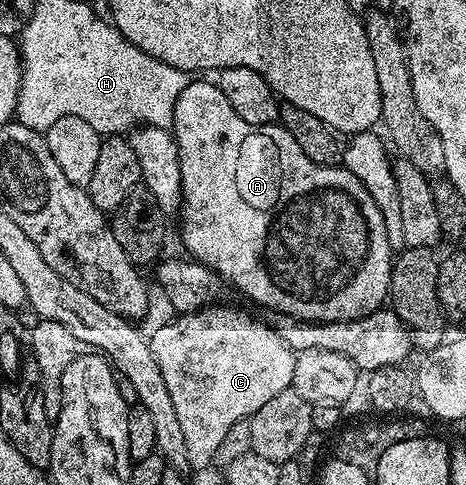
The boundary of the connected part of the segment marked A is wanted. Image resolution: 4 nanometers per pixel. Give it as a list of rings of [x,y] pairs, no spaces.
[[[188,80],[185,91],[177,95],[177,103],[173,107],[173,119],[171,120],[170,132],[175,139],[175,145],[179,148],[180,163],[180,187],[181,211],[183,209],[183,221],[187,226],[183,229],[183,245],[188,249],[194,260],[210,267],[220,278],[232,281],[245,296],[251,301],[256,301],[259,305],[264,305],[267,309],[276,309],[274,312],[288,317],[298,317],[300,321],[352,321],[358,317],[364,317],[377,310],[388,300],[391,287],[391,266],[393,264],[393,250],[389,243],[389,231],[385,227],[383,213],[373,203],[373,195],[363,186],[363,181],[356,177],[351,177],[351,241],[339,241],[339,225],[331,221],[335,213],[331,210],[331,205],[327,202],[327,193],[323,190],[324,166],[313,163],[305,151],[289,135],[289,131],[283,128],[282,124],[273,125],[250,125],[233,111],[233,106],[225,95],[221,95],[218,84],[211,81]]]

